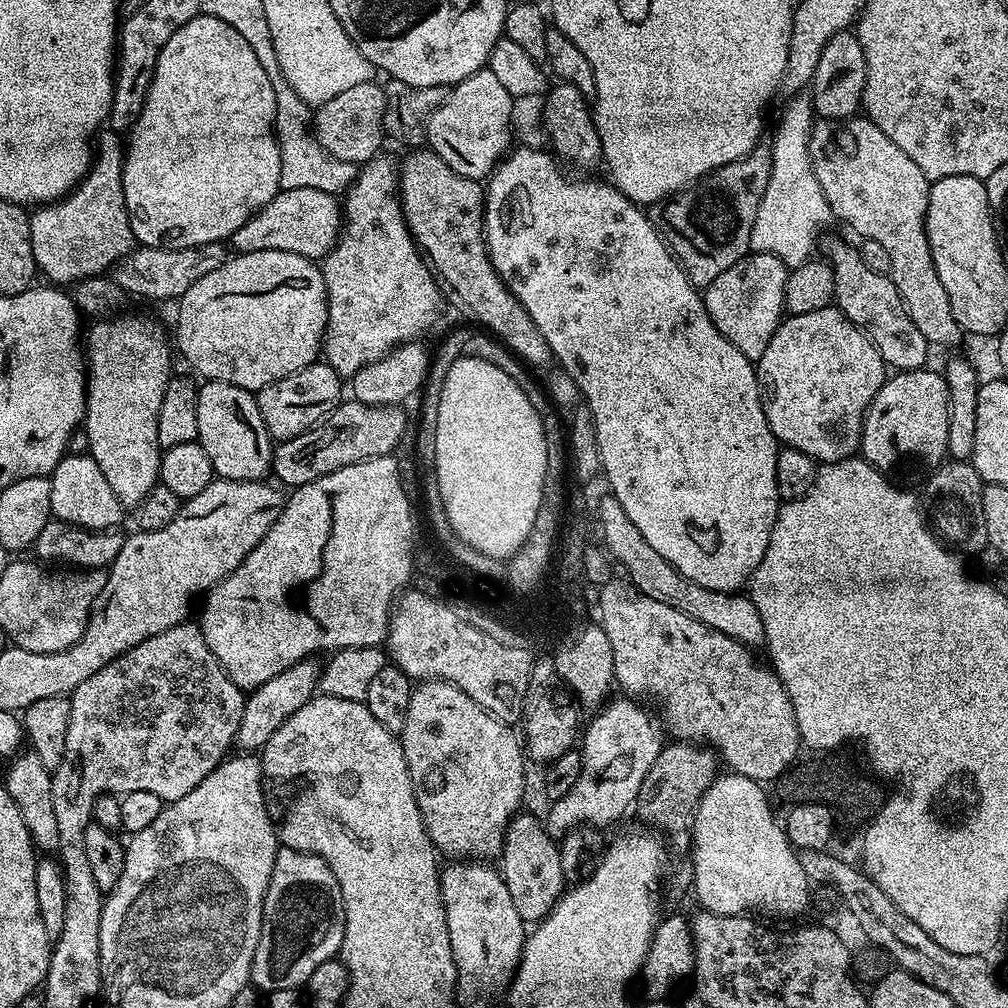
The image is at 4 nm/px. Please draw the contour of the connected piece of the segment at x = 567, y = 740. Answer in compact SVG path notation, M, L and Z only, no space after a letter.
M537 659L532 666L530 686L524 699L522 747L525 753L531 759L533 756L541 766L547 766L562 754L573 751L578 740L578 729L581 727L579 714L581 715L577 701L556 673L555 663L551 659Z

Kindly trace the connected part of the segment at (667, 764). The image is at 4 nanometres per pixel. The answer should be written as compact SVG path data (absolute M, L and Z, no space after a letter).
M691 742L665 743L658 758L654 758L654 766L650 766L650 774L646 774L640 787L638 809L641 818L648 823L645 825L665 828L668 832L687 833L696 815L696 804L717 778L716 764L717 753L707 746Z

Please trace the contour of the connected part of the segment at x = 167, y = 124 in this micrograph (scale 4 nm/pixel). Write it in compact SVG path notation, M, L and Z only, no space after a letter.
M199 15L186 26L182 26L162 46L158 54L158 62L154 70L154 78L150 82L148 100L142 106L142 114L132 123L126 136L124 149L124 173L122 174L122 190L126 198L126 210L130 218L130 230L134 234L137 245L162 248L186 248L202 246L204 243L218 243L227 241L261 208L270 203L280 191L281 163L279 146L276 141L276 132L273 128L275 122L275 94L266 72L258 62L257 55L250 48L250 44L222 19Z

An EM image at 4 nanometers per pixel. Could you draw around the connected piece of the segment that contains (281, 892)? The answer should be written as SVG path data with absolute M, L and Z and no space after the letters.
M293 848L277 851L274 870L270 874L270 882L264 895L262 930L258 938L258 950L254 950L251 987L264 994L274 990L303 989L314 970L339 953L343 937L344 903L338 878L334 878L334 870L330 870L330 866L326 866L322 858L309 852L299 852Z

